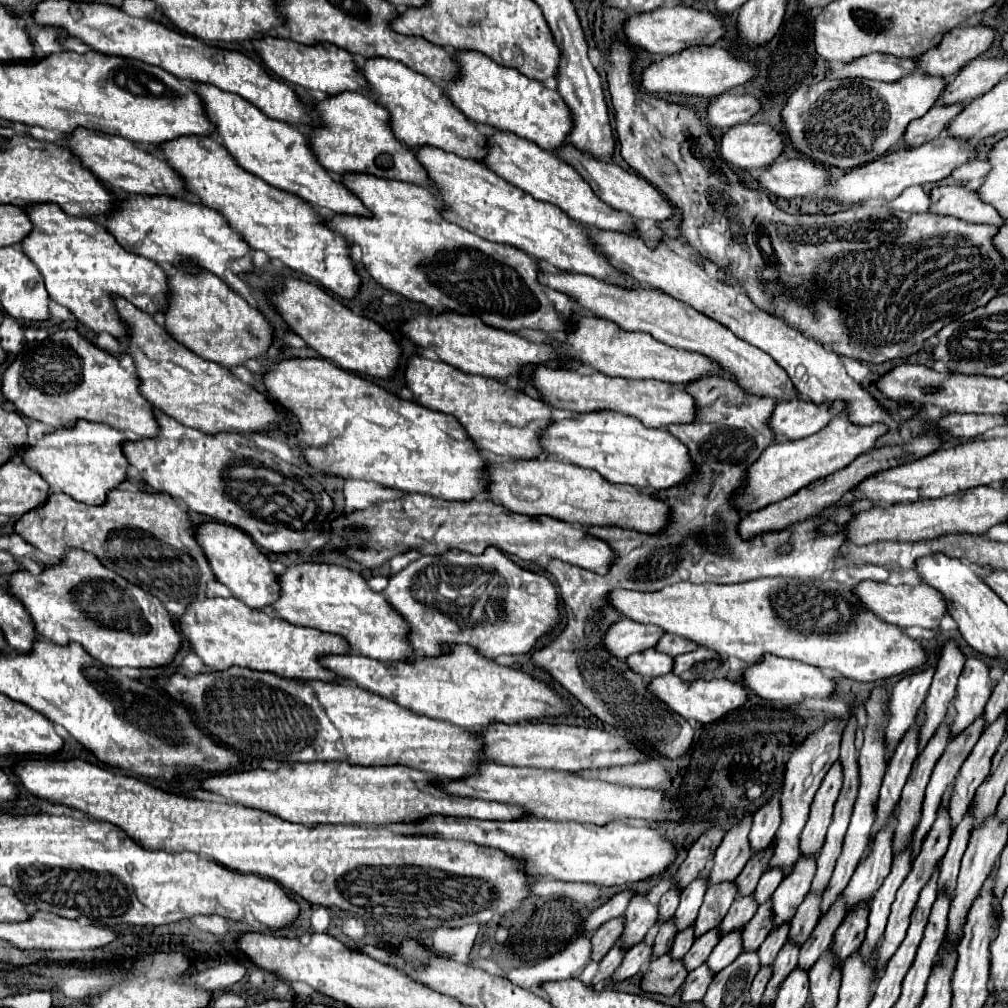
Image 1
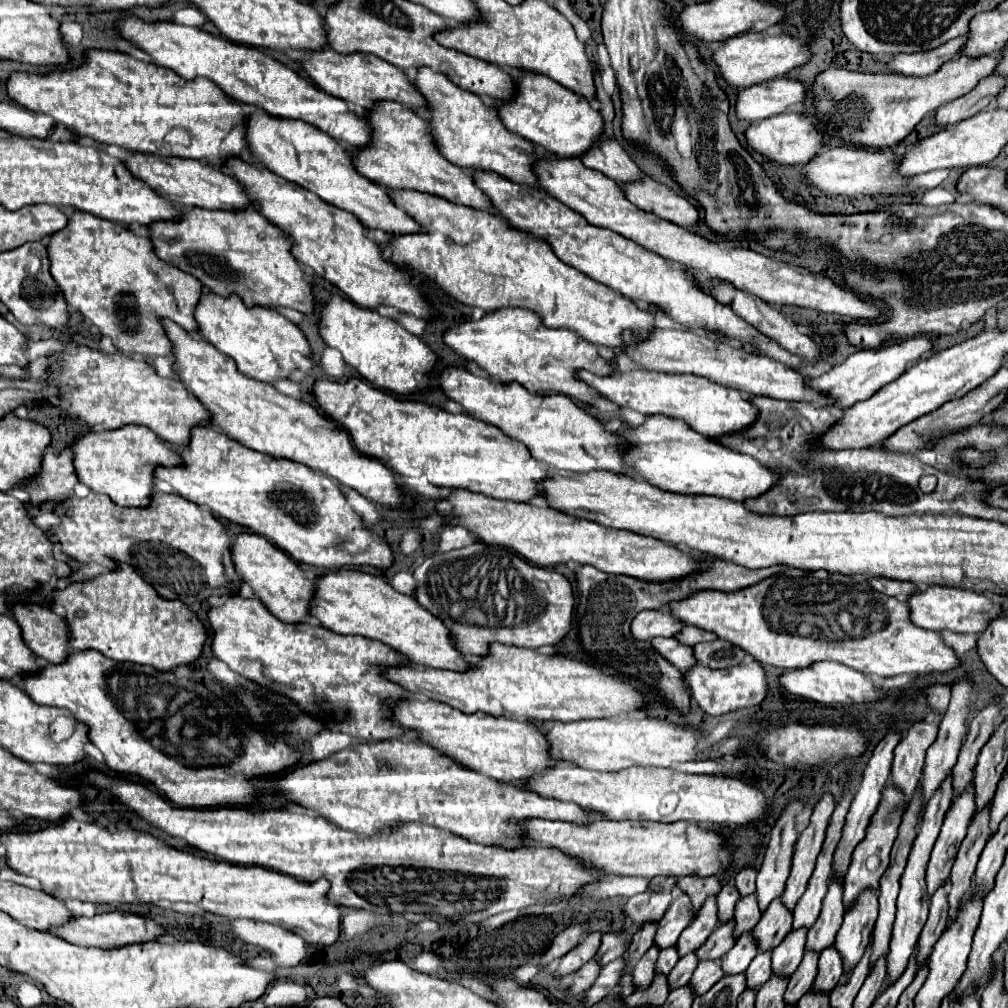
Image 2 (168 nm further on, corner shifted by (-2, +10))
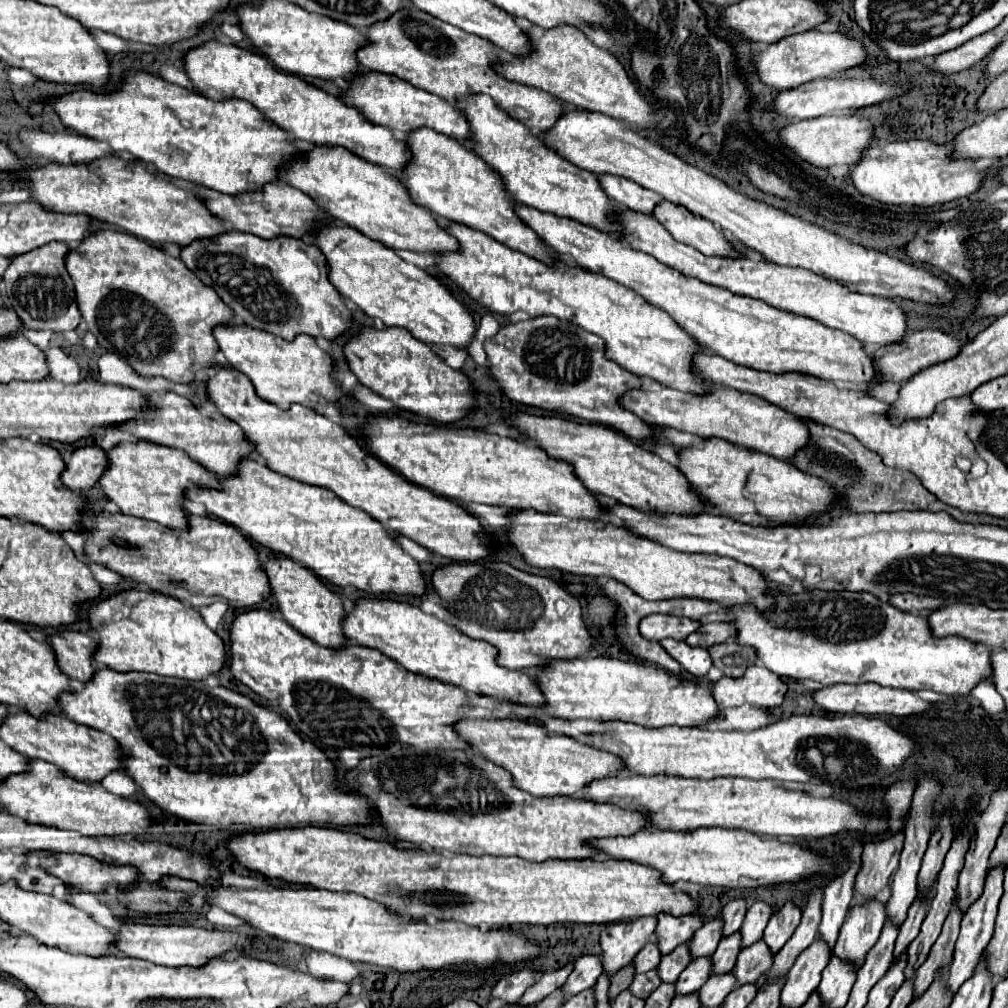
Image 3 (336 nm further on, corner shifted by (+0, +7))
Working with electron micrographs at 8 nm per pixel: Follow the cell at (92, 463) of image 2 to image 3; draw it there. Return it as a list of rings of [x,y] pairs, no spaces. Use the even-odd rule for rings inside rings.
[[[122,442],[108,452],[108,462],[110,466],[100,478],[108,500],[116,502],[124,514],[154,520],[176,530],[186,530],[188,514],[184,512],[182,500],[188,488],[220,488],[218,476],[194,462],[186,452],[152,442]]]

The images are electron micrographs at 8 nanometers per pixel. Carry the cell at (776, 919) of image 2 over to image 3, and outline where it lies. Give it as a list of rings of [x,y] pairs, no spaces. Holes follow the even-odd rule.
[[[764,940],[752,944],[750,948],[744,948],[738,954],[738,962],[732,970],[732,974],[736,976],[736,988],[756,982],[760,974],[770,970],[770,966],[772,966],[772,952],[764,944]]]

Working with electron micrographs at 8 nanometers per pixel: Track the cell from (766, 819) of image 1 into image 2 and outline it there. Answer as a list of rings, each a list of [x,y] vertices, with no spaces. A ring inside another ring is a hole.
[[[746,865],[740,869],[740,873],[736,875],[736,887],[740,891],[740,895],[748,895],[748,893],[754,893],[756,889],[756,875],[758,875],[758,867],[756,865]]]

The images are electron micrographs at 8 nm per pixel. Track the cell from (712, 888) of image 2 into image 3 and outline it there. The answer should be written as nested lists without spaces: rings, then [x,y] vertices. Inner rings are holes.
[[[658,914],[656,938],[658,938],[660,954],[666,956],[666,954],[670,954],[676,946],[688,942],[702,924],[704,924],[702,918],[698,918],[696,914],[680,916],[680,918],[670,916],[670,914]]]

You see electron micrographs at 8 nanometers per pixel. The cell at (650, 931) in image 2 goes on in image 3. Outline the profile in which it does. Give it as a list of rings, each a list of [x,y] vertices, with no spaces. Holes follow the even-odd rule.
[[[626,966],[626,968],[622,968],[620,972],[616,972],[616,974],[610,978],[610,990],[608,990],[610,1002],[614,1002],[614,998],[616,998],[622,990],[626,990],[626,988],[632,984],[632,980],[634,980],[634,968],[632,968],[632,966]]]

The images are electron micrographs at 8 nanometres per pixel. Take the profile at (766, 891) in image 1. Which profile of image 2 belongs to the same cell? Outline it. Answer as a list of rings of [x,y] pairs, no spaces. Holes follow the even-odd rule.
[[[756,893],[746,895],[744,899],[740,899],[738,905],[736,905],[736,911],[734,911],[734,919],[736,919],[734,935],[738,937],[740,933],[750,931],[752,927],[756,927],[756,923],[760,921],[760,915],[762,915],[762,911],[756,903]]]

